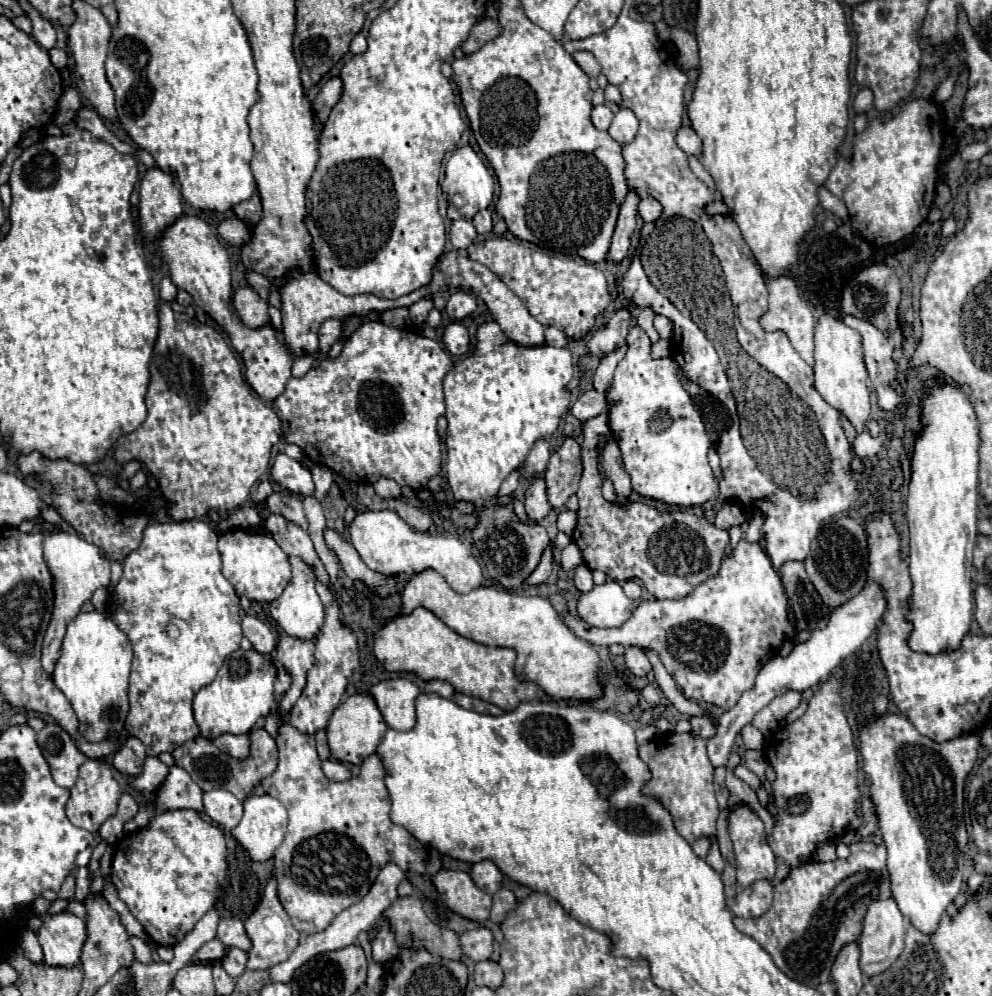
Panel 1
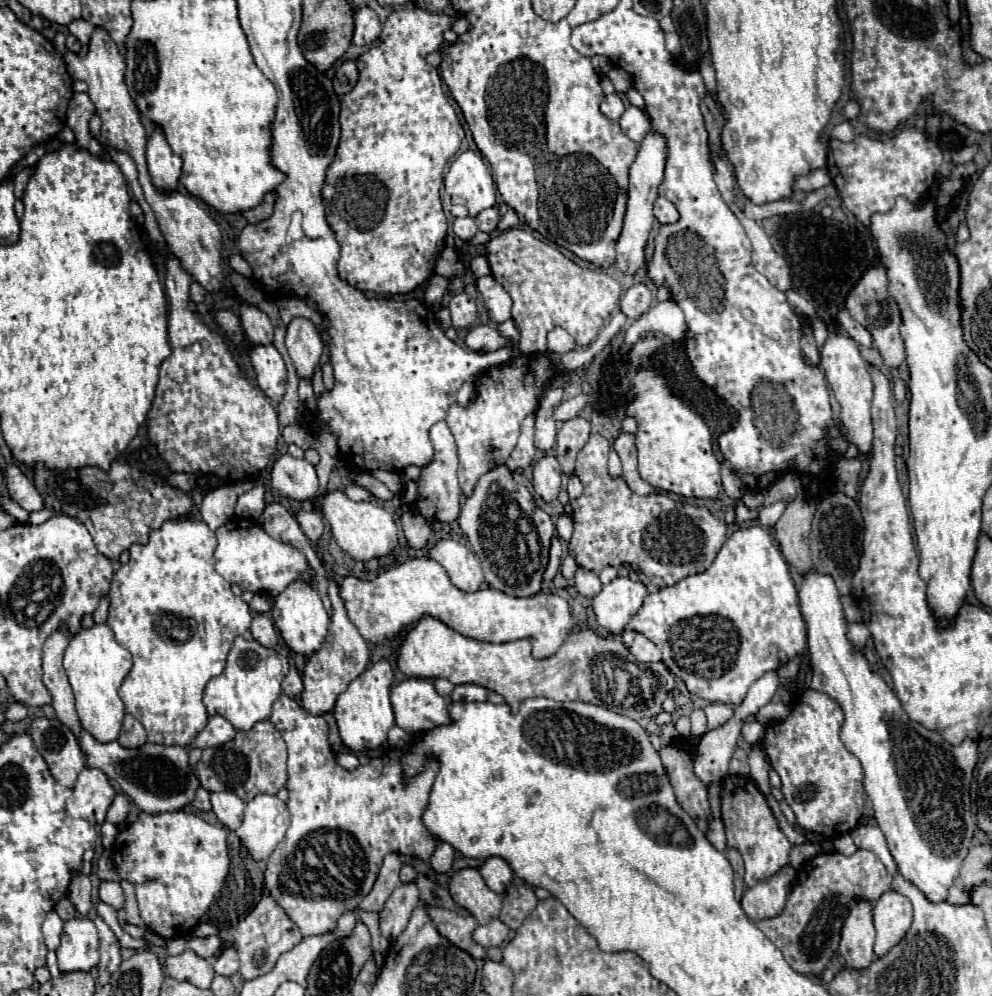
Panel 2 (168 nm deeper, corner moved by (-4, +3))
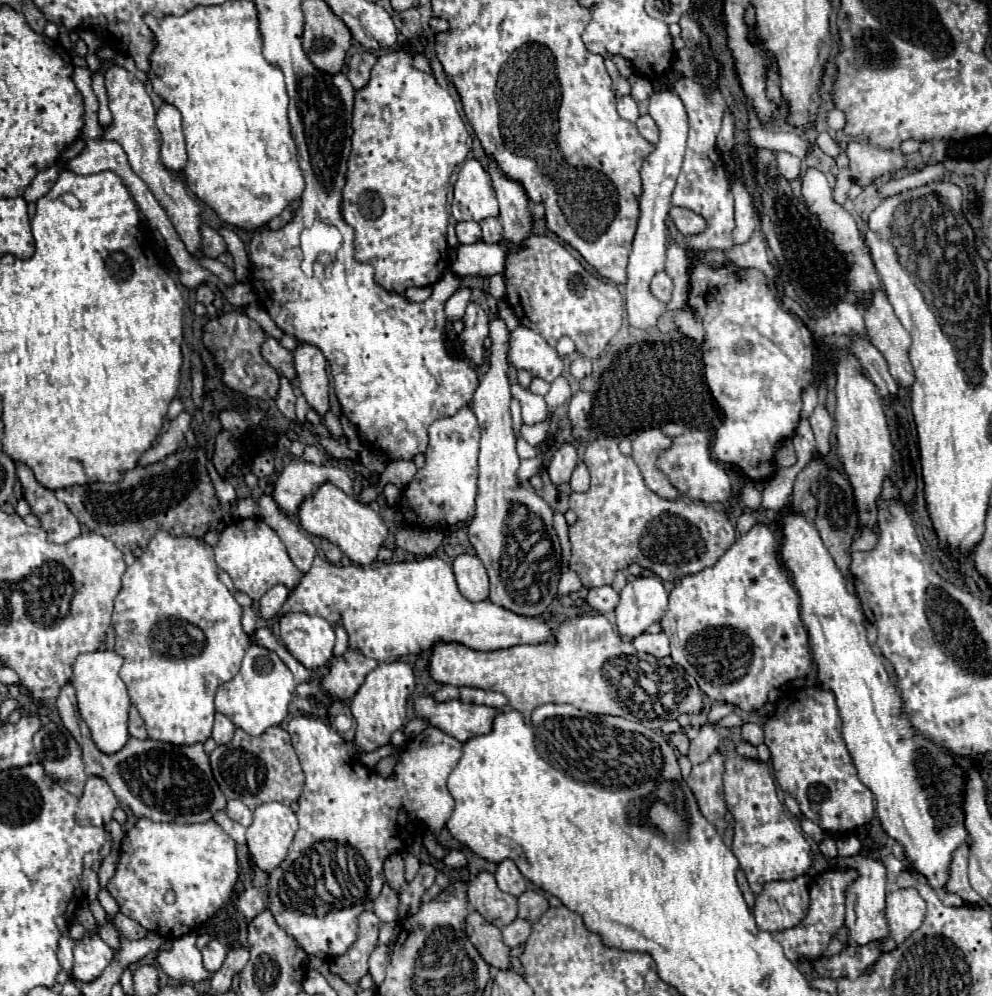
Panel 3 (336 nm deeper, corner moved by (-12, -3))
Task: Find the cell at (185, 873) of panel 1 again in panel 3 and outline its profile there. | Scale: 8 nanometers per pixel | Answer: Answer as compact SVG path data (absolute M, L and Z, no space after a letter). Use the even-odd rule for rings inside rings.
M140 818L136 826L126 832L120 844L120 860L106 888L118 902L120 912L134 918L148 932L156 932L164 938L180 938L184 934L190 934L202 922L206 922L224 902L228 902L236 880L238 880L236 842L214 820L202 824L174 824ZM168 890L176 894L174 904L164 902L164 894Z

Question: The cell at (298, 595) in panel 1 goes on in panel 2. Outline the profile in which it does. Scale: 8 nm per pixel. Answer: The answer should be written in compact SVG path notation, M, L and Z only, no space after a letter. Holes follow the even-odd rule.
M296 580L292 582L282 594L278 594L274 598L274 608L272 608L272 620L276 624L276 628L280 630L284 642L298 654L304 654L304 656L310 656L314 654L320 644L324 642L326 638L326 632L328 632L328 622L330 622L330 616L328 612L324 610L324 604L322 604L322 598L318 594L318 590L306 582L306 580Z

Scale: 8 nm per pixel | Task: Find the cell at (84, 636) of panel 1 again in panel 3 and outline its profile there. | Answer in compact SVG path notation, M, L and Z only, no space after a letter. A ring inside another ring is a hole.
M98 650L90 654L80 654L74 664L74 690L76 690L76 700L78 700L78 712L82 720L88 724L92 732L94 744L104 752L104 754L114 754L118 752L126 742L128 742L128 708L130 708L130 698L126 684L120 678L120 666L122 666L122 656L116 652L108 650Z

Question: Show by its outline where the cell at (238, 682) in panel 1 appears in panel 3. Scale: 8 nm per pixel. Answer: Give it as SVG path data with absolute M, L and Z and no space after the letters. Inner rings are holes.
M252 644L246 650L240 672L216 692L216 710L228 716L234 726L242 728L250 736L260 736L266 728L280 724L288 716L288 706L296 690L296 680L288 666L278 658L276 652Z

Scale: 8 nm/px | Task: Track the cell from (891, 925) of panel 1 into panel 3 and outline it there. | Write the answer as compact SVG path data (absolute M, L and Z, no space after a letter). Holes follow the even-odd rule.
M898 888L886 898L886 918L890 936L902 944L914 930L920 928L926 914L926 902L916 888Z

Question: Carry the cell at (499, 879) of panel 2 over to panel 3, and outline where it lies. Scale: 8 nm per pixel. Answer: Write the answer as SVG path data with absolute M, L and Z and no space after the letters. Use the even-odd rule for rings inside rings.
M512 860L500 862L494 876L496 876L498 888L512 896L520 896L526 890L526 878L520 874L520 870L516 868L516 864Z

